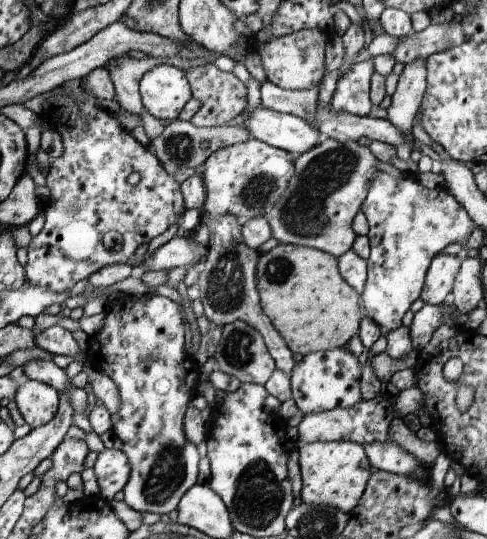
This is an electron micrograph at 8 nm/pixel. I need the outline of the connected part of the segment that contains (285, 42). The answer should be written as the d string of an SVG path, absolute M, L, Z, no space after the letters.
M320 28L270 37L256 50L267 80L288 91L308 91L315 88L325 76L325 50L329 43L329 32Z

